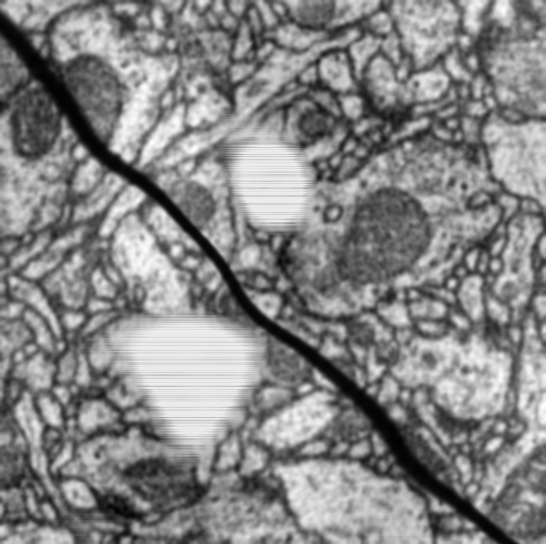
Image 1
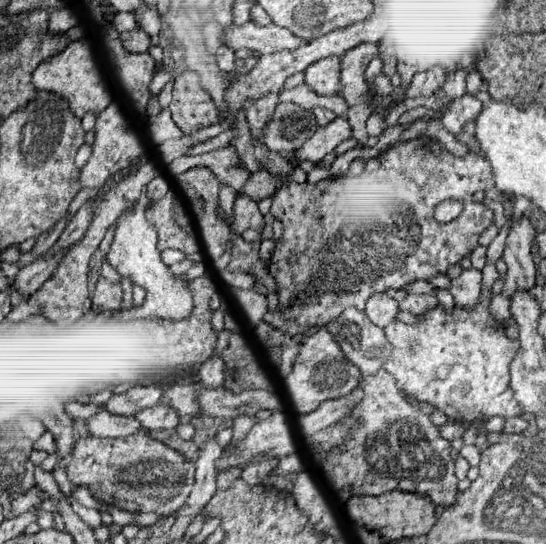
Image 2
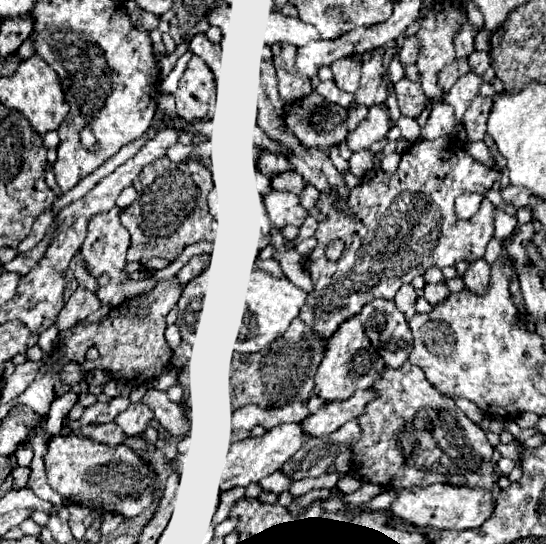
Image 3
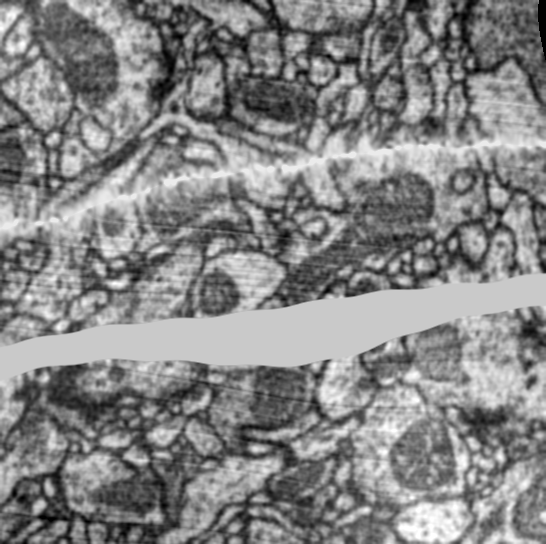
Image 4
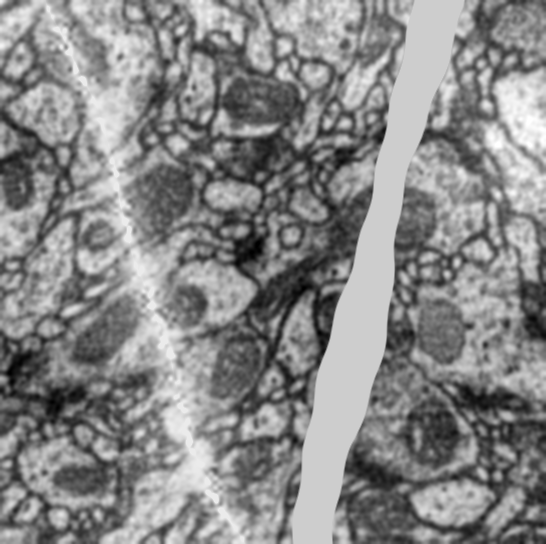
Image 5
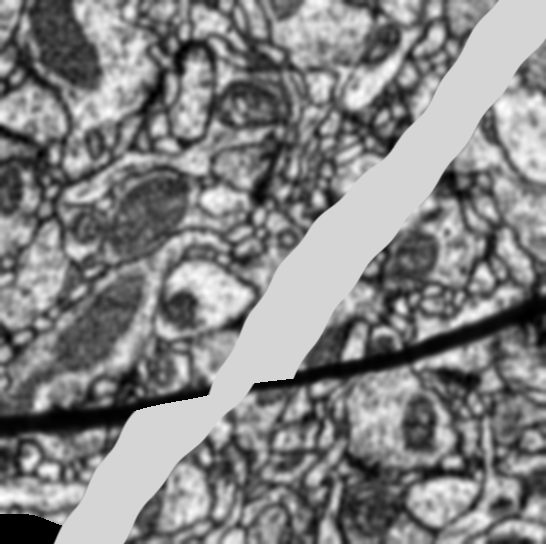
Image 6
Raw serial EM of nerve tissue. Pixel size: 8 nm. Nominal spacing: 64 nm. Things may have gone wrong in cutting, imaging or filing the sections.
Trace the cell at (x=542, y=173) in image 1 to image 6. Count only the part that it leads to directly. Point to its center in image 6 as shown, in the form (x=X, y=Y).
(x=524, y=123)

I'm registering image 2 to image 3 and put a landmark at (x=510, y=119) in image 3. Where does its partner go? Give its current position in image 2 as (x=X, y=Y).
(x=494, y=120)

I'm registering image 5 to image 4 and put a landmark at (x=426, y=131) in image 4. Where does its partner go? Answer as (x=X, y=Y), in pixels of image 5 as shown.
(x=452, y=139)

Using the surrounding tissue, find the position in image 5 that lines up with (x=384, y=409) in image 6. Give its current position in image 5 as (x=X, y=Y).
(x=394, y=415)

